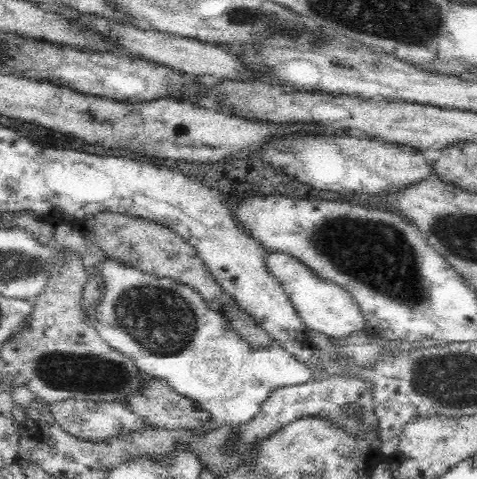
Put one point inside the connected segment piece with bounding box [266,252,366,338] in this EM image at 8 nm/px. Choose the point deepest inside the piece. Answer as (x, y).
(324, 306)

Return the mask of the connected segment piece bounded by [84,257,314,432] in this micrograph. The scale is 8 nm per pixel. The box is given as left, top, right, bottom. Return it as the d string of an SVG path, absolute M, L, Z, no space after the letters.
M104 257L94 266L84 267L86 274L97 276L101 295L93 302L93 323L97 333L110 346L134 360L138 369L150 378L164 380L175 392L194 400L210 412L209 424L200 432L210 432L220 426L238 428L248 425L268 399L278 388L305 384L312 379L312 369L300 365L289 352L272 340L268 348L252 350L214 309L208 308L197 292L174 279L160 278L134 265Z

